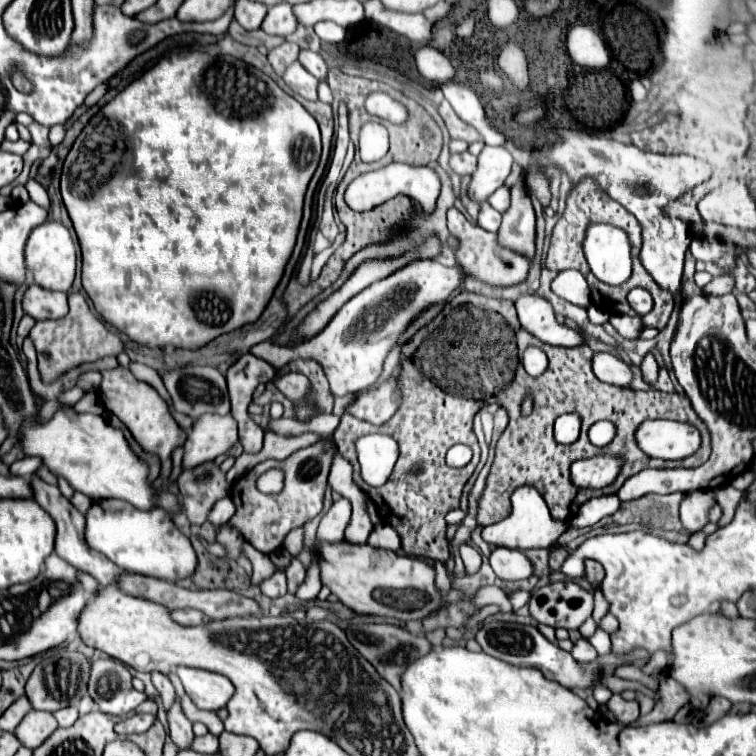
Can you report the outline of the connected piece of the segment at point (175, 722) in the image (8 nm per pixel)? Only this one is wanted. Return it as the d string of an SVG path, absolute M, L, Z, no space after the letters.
M178 698L174 700L174 706L170 706L166 714L168 714L168 726L170 726L172 740L178 744L178 748L184 750L192 742L194 734L192 734L192 722L184 716Z

